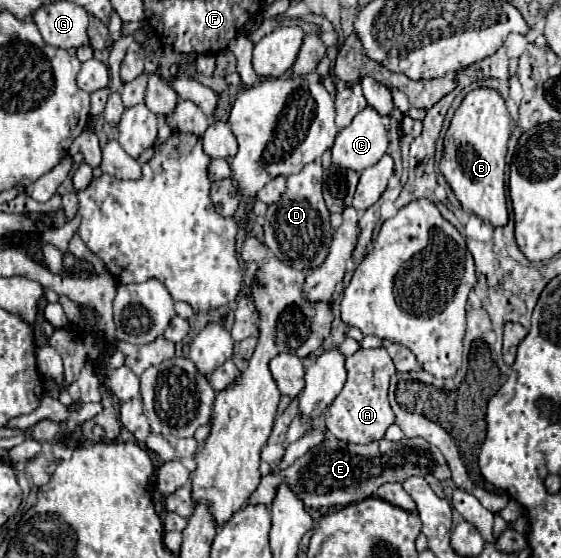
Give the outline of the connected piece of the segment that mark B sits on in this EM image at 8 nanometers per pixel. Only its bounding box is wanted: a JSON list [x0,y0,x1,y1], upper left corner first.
[440,88,512,228]

